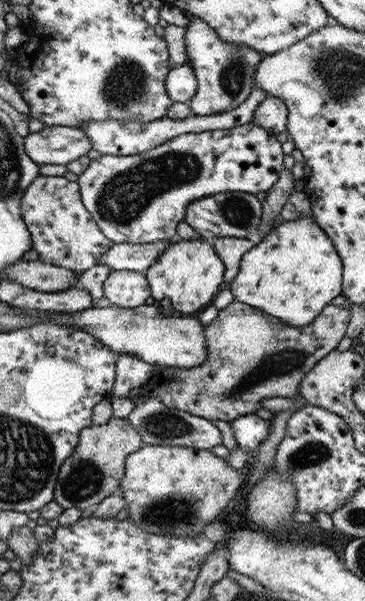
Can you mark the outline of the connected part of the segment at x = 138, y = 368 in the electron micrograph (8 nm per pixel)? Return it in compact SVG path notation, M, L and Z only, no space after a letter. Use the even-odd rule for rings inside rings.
M120 354L116 367L116 384L113 392L116 398L130 396L133 388L142 387L153 375L155 365L144 362L133 354Z

